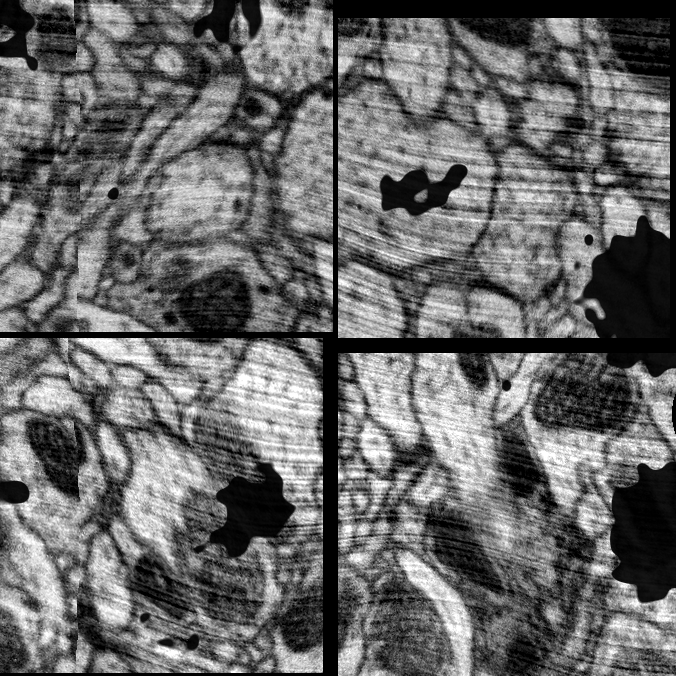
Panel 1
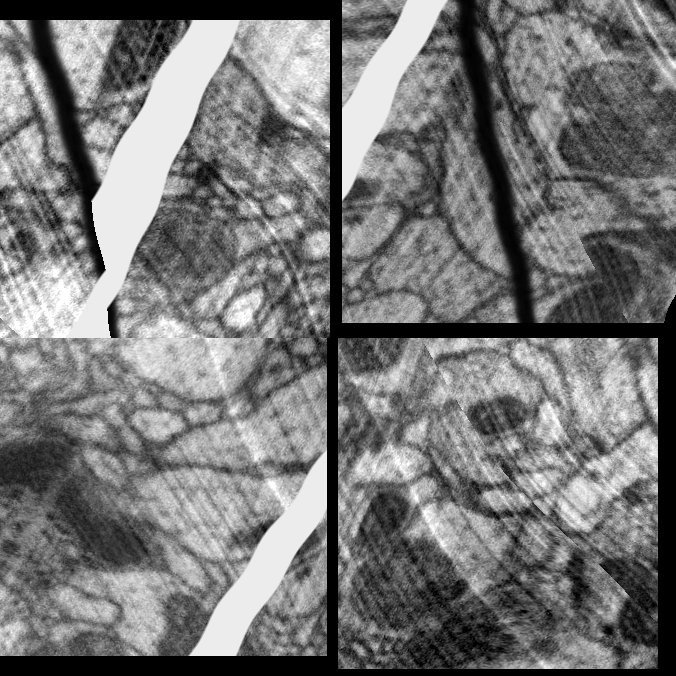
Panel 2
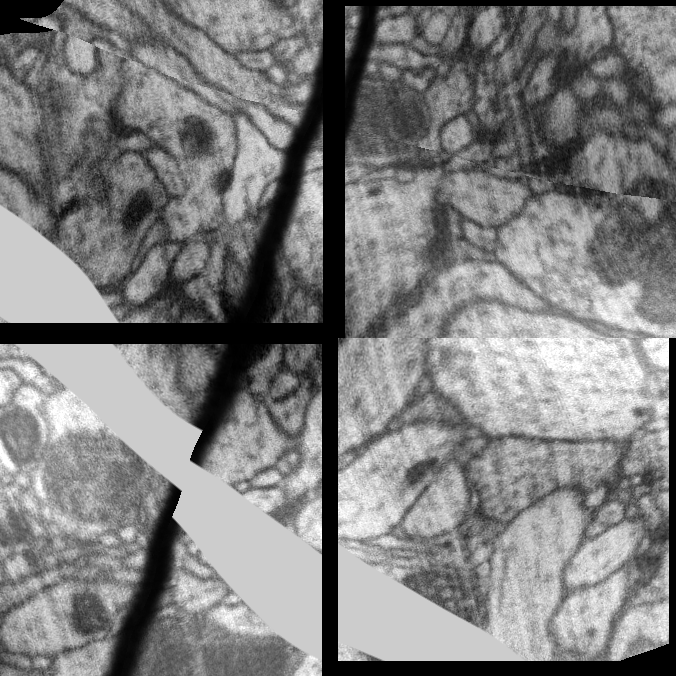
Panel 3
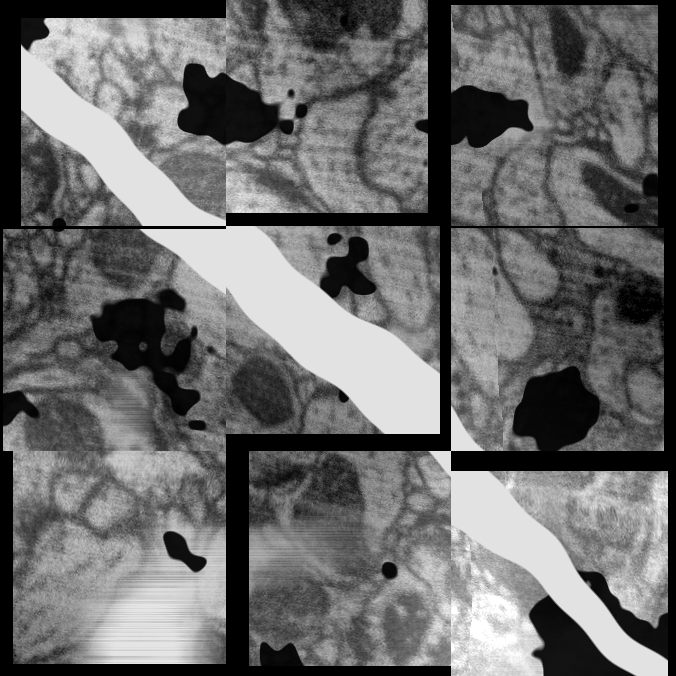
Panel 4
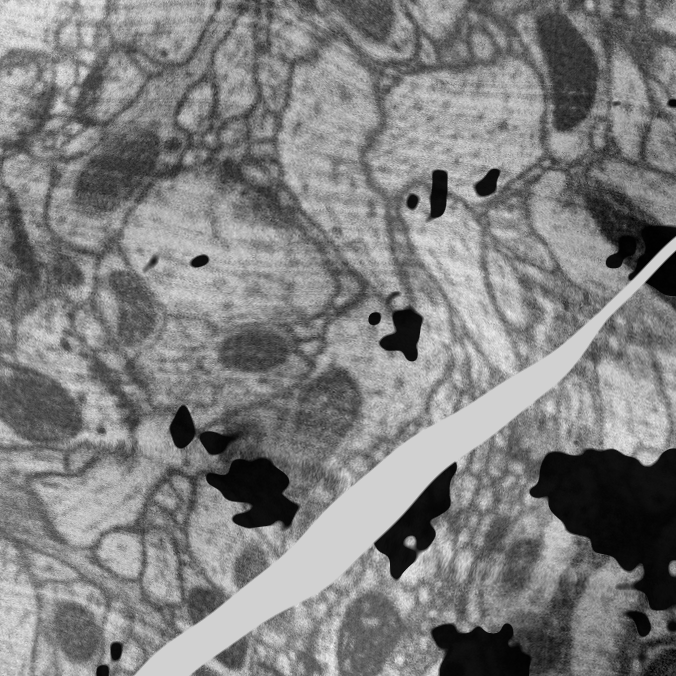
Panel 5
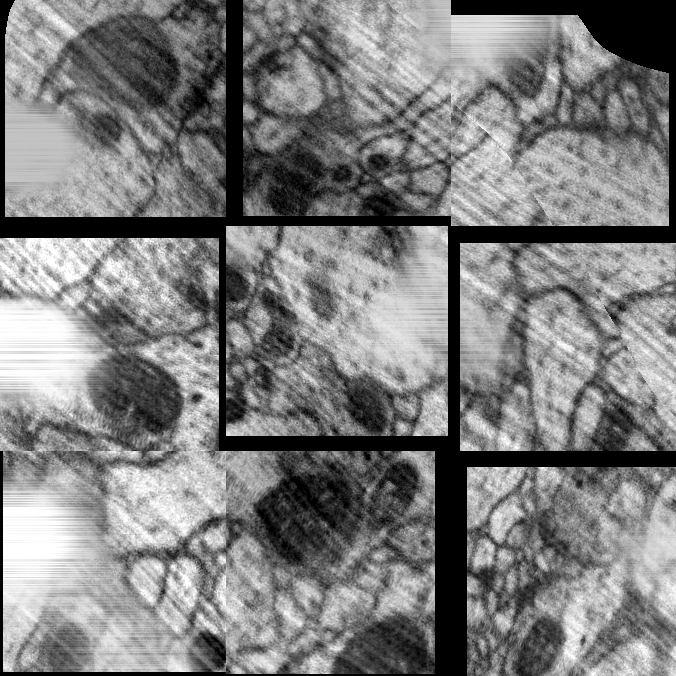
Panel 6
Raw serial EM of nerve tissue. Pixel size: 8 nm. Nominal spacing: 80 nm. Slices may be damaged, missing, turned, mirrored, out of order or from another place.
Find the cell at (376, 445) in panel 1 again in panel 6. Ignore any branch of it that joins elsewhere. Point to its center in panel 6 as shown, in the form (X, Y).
(505, 515)

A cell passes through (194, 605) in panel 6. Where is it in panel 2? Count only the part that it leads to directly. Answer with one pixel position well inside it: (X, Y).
(392, 463)

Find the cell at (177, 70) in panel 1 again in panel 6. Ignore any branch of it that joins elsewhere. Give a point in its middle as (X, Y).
(380, 158)

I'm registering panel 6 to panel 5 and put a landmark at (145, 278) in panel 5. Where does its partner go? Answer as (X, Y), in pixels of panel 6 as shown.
(293, 301)

